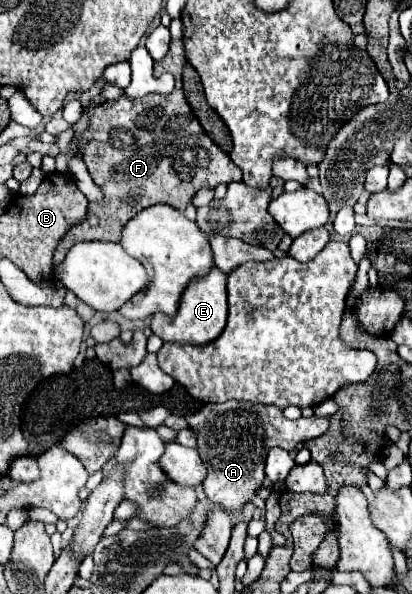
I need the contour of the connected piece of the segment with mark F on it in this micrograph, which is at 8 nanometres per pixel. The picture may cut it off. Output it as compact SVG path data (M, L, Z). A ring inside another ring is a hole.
M171 40L169 52L155 62L153 68L155 76L161 76L163 72L175 76L175 90L171 94L145 94L143 98L129 98L123 94L119 100L87 110L89 128L79 140L79 146L83 148L83 162L87 164L93 182L103 190L107 202L105 206L89 204L87 220L71 228L71 232L59 242L55 264L61 264L69 248L77 242L119 242L125 224L147 206L163 202L185 210L197 190L241 182L239 168L235 168L229 154L217 148L217 144L203 132L183 96L185 62L183 40Z

